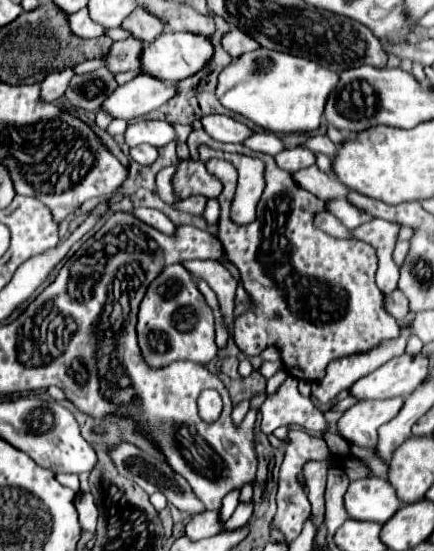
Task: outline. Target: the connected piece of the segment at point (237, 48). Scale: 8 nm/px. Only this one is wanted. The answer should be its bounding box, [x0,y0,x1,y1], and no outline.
[220,29,258,57]

